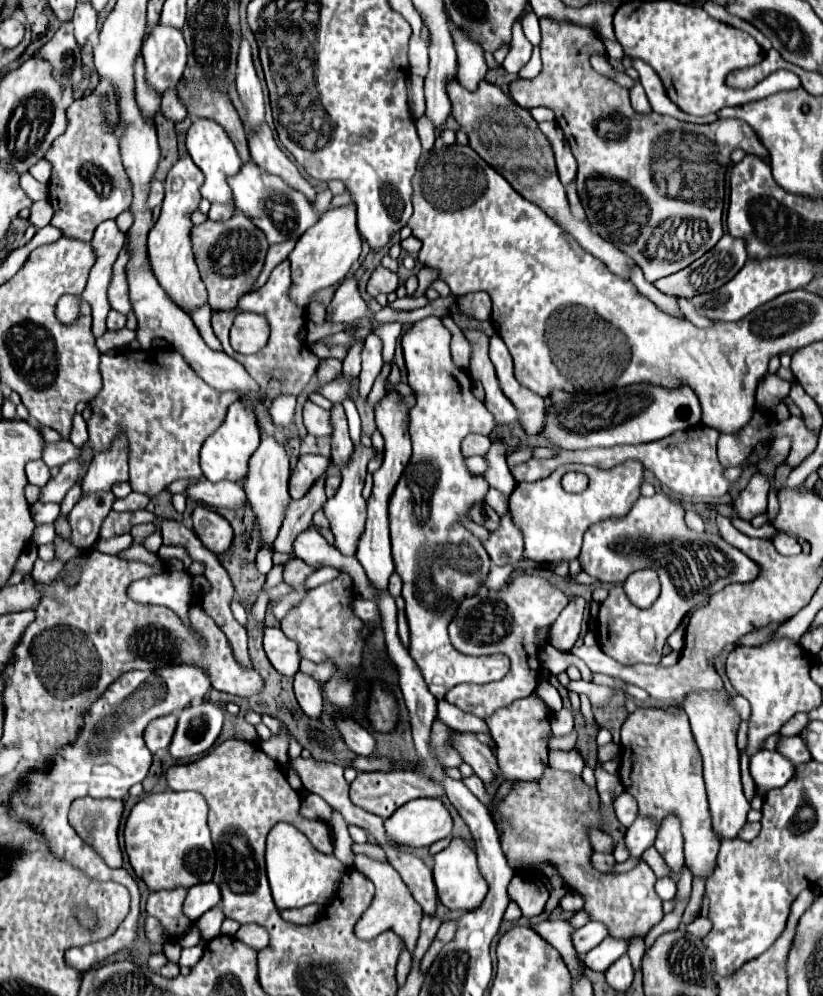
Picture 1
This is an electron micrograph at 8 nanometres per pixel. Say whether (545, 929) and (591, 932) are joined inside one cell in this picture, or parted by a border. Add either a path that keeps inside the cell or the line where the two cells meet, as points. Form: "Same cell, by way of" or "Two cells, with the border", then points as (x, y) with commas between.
Two cells, with the border (575, 928), (575, 932), (572, 933), (571, 940), (573, 948), (576, 950), (577, 956), (580, 957)

